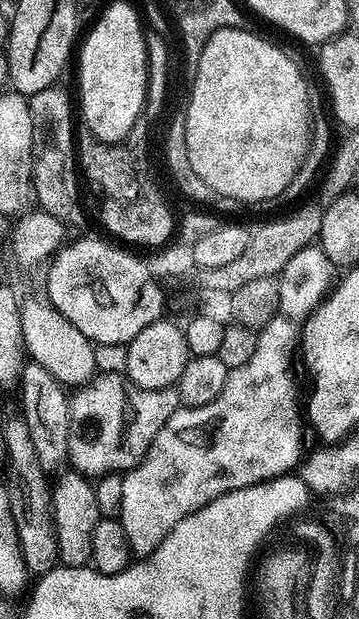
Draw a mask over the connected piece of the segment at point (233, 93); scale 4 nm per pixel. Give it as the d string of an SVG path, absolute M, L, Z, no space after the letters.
M248 28L244 29L220 29L215 31L207 39L200 57L196 58L197 74L193 77L193 89L188 90L189 105L186 107L186 145L187 155L195 175L207 183L219 195L230 197L234 203L241 201L273 201L284 194L285 188L295 179L299 167L305 161L305 155L309 151L311 144L311 108L309 109L309 89L305 86L305 77L301 74L301 69L280 49L277 45L272 45L265 37L260 37L257 33L249 33Z

